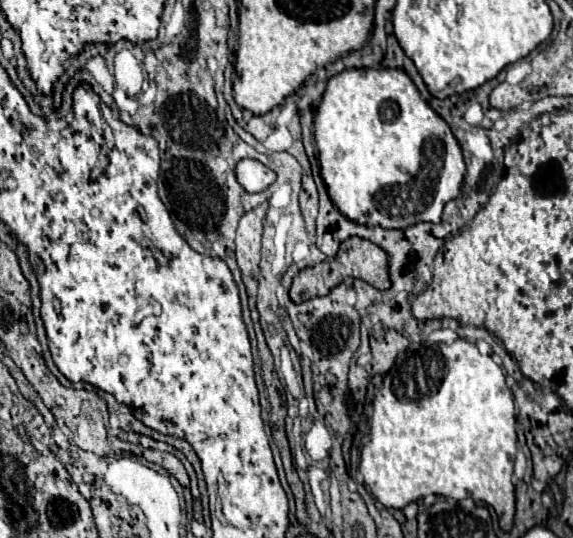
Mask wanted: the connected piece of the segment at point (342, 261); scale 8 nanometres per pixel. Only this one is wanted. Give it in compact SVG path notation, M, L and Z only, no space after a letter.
M359 236L347 238L333 258L333 264L343 278L361 278L379 290L391 288L389 254L369 240Z

